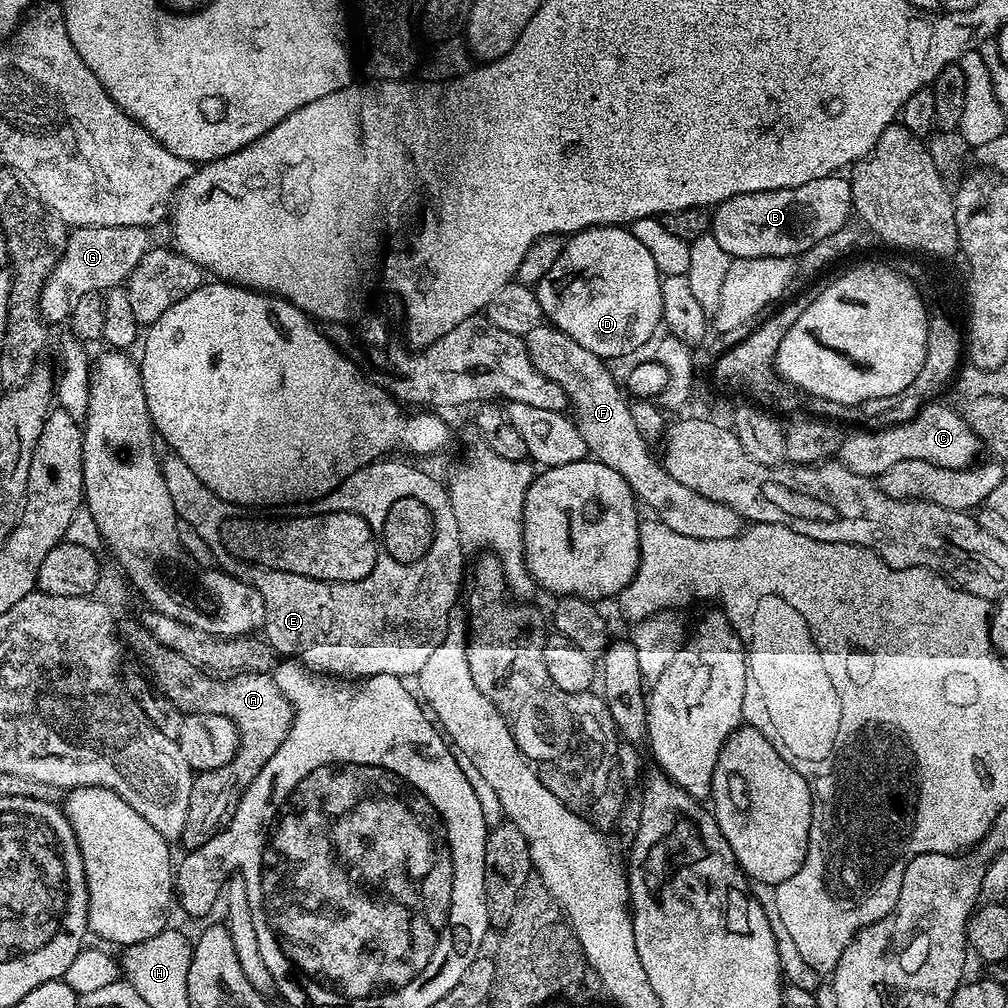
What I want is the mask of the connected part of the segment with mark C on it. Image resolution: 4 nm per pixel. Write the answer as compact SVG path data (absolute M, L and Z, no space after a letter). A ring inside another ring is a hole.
M928 404L913 420L904 420L901 424L880 428L877 432L856 432L853 436L852 433L845 435L838 453L838 460L854 474L875 478L882 474L882 470L890 470L890 466L907 460L921 460L943 468L970 468L977 463L979 456L976 455L979 452L982 452L980 439L973 434L972 427L968 425L967 419L961 413L959 416L954 409L947 408L944 404Z

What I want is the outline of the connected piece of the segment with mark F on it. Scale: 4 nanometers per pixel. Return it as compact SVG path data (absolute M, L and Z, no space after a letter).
M547 322L534 326L524 341L534 366L566 390L571 411L576 411L576 426L586 442L591 459L597 464L610 466L610 470L618 470L643 507L645 504L653 508L656 511L653 513L662 523L670 526L674 534L686 534L686 538L729 540L740 535L742 521L737 512L722 502L714 502L690 490L690 486L682 486L682 482L674 482L663 463L648 453L649 445L634 426L629 397L621 381L612 377L611 370L604 365L607 363L601 357L590 354L586 346L578 346L574 338L562 334L562 330L553 328Z

